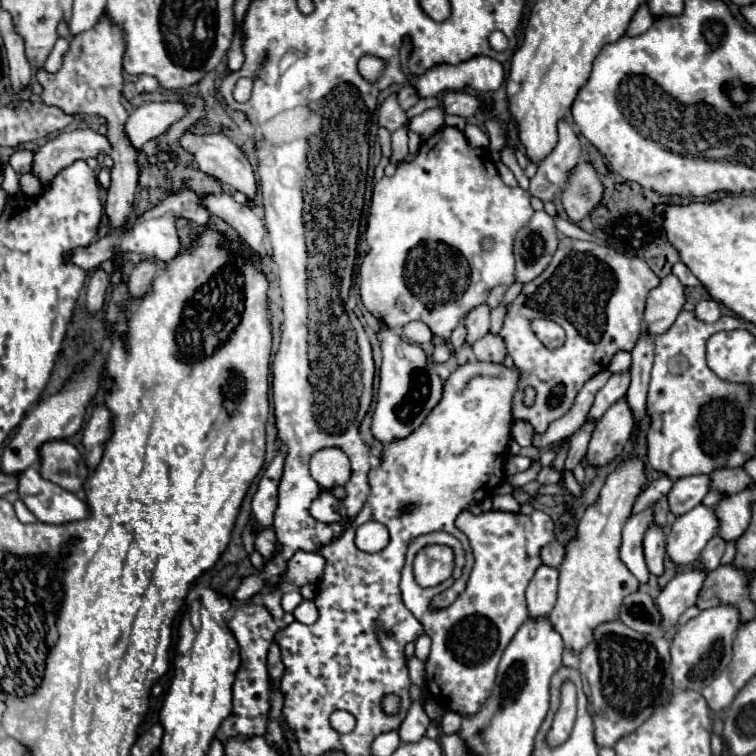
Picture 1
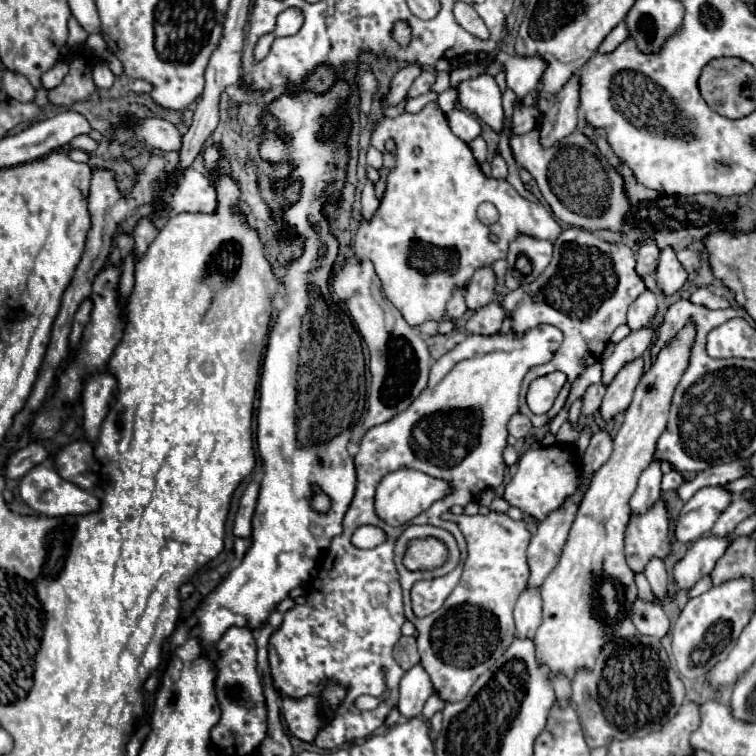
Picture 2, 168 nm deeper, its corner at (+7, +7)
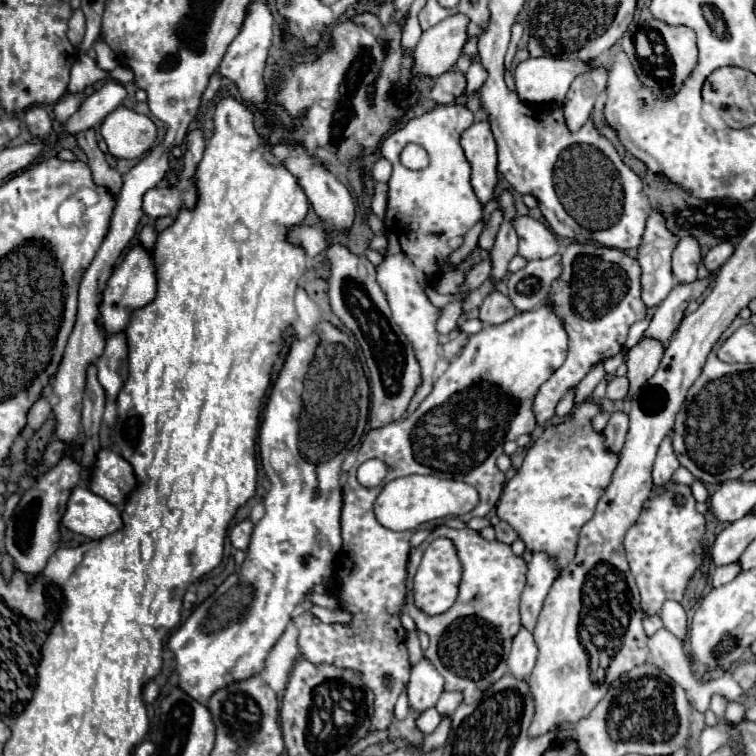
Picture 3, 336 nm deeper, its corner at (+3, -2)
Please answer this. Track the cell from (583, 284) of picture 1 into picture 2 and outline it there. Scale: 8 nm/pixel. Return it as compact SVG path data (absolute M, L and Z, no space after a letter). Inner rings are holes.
M570 227L560 233L554 241L554 257L544 273L530 285L522 285L520 289L510 291L502 305L506 313L512 315L512 329L520 335L526 329L532 329L540 323L552 323L564 333L564 343L554 353L554 359L546 365L532 367L524 377L520 391L520 413L528 415L534 427L548 425L558 411L564 407L570 385L574 379L592 363L600 361L606 343L610 341L614 329L626 323L626 311L636 301L636 297L646 289L644 281L636 275L636 257L634 251L622 243L608 243L598 239L594 233ZM552 371L566 373L566 385L560 391L554 407L544 415L534 415L526 405L528 385L542 375Z

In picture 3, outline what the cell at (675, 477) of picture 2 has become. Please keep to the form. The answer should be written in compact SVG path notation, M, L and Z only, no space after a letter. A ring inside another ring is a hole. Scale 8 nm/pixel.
M696 480L690 487L692 489L692 495L695 498L696 502L705 503L708 501L710 495L704 483Z

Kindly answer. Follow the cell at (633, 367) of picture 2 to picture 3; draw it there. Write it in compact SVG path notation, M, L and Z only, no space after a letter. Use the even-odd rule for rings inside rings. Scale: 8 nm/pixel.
M642 340L628 350L626 378L630 382L630 388L628 388L630 398L634 398L636 390L640 390L640 386L644 386L644 382L658 370L662 354L664 354L664 348L656 340Z

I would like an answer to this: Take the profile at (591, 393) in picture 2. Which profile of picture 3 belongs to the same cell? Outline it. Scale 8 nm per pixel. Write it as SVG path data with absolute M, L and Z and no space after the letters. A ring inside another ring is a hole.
M614 378L606 386L606 398L608 400L624 400L628 392L628 378Z

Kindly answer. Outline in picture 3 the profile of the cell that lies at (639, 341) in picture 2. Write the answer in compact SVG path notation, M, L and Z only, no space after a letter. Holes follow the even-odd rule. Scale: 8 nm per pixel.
M706 276L704 280L696 280L692 284L676 284L668 294L668 298L656 308L650 326L644 332L644 338L658 340L666 346L670 336L676 332L676 326L680 326L686 306L708 288L708 282L710 276Z

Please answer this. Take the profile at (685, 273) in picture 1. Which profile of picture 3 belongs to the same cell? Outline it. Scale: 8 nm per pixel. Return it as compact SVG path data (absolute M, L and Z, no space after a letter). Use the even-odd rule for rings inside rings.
M722 242L720 246L714 246L712 250L708 250L708 254L702 258L702 262L704 262L706 270L708 270L710 274L714 274L714 272L718 272L718 268L732 256L732 252L734 252L734 246L728 244L728 242Z

